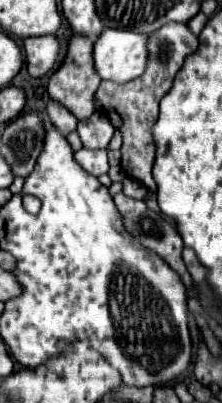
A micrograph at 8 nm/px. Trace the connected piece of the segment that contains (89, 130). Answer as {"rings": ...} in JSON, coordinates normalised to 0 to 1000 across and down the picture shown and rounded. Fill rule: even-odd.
{"rings":[[[437,278],[401,298],[365,298],[347,313],[347,328],[356,328],[383,367],[482,367],[518,318],[500,313],[500,303],[473,283]]]}

